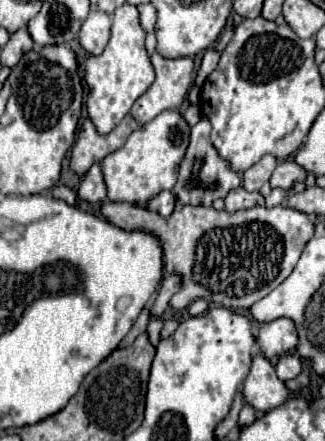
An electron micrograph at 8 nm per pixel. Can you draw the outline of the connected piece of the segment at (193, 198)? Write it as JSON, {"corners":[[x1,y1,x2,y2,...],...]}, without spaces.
{"corners":[[201,118,193,128,191,128,191,142,187,148,187,154,181,162,179,168,179,178,177,184,173,186,173,192,179,202,183,204,203,204,211,206,217,198,225,198,229,190,241,186,241,176,231,168,231,164,219,156,215,146,209,140,211,134,211,124,207,118]]}

